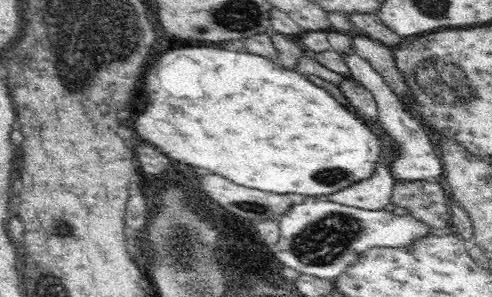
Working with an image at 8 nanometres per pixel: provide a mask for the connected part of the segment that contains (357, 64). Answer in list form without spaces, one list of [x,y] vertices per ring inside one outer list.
[[[354,53],[342,54],[344,63],[350,69],[351,77],[370,90],[377,103],[379,125],[388,134],[389,145],[395,148],[396,158],[391,161],[389,169],[396,181],[433,181],[444,176],[444,163],[440,159],[439,151],[434,145],[430,134],[417,116],[399,98],[398,95],[387,85],[384,78],[361,56]]]

